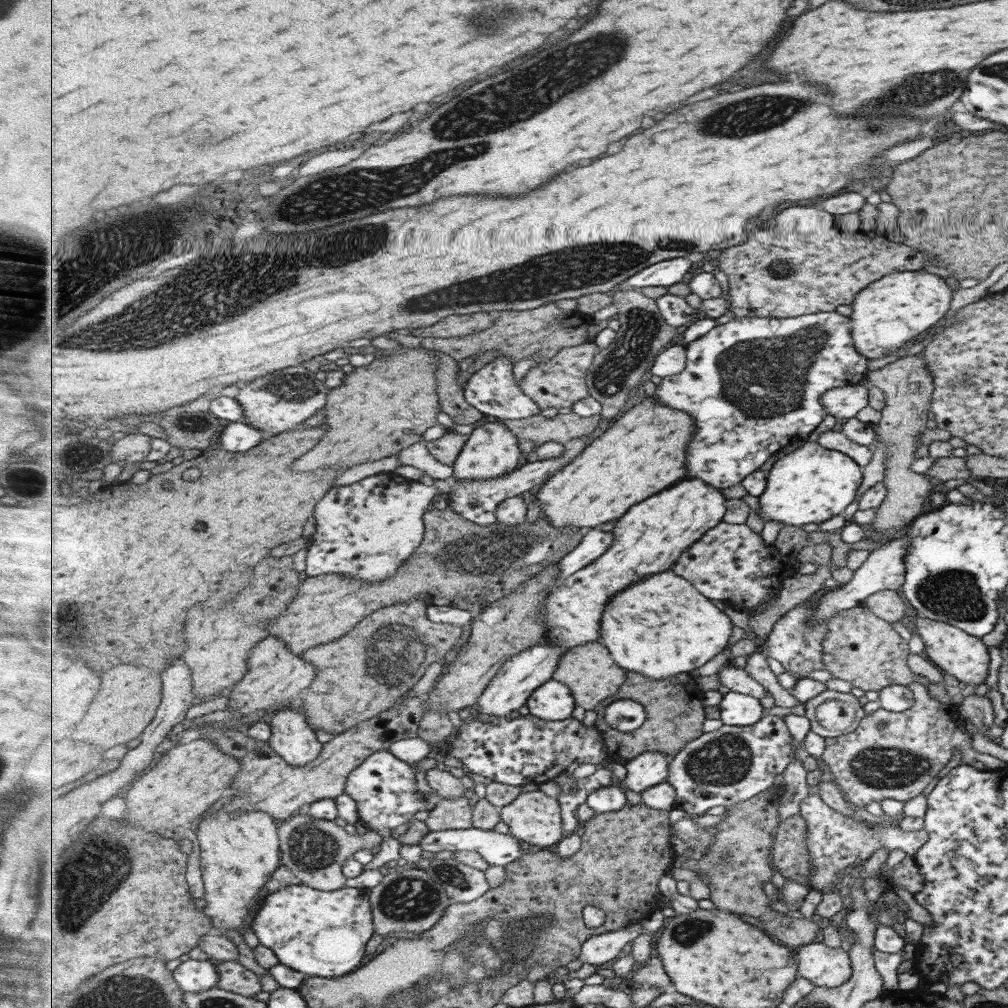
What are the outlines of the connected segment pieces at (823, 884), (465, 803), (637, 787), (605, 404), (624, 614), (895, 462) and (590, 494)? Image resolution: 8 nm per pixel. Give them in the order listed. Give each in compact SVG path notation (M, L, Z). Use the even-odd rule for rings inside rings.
M814 788L814 794L803 800L801 804L802 818L808 823L808 850L812 861L812 875L810 889L820 892L822 899L815 906L814 918L828 920L831 915L844 907L839 894L839 884L846 880L853 866L860 867L877 850L901 850L906 856L912 857L914 853L927 841L925 830L917 832L903 832L898 826L871 825L858 818L848 818L845 814L838 814L825 803ZM837 882L837 885L836 885ZM834 887L834 888L832 888ZM832 888L832 892L830 889Z
M461 796L457 800L443 798L435 805L433 810L423 815L423 820L431 831L468 830L474 828L474 807L469 804L469 798Z
M659 750L643 752L625 764L627 773L621 784L631 792L641 795L649 788L668 782L669 765L673 758L673 754Z
M640 290L617 291L614 304L619 308L619 320L623 328L618 330L613 348L609 346L598 354L596 362L593 362L593 370L589 370L591 396L602 405L603 418L613 418L627 406L627 400L631 397L630 390L643 384L657 358L671 347L679 334L679 328L665 320L657 301L645 296Z
M671 570L619 594L605 610L601 634L601 642L609 646L621 668L664 680L697 670L717 654L727 653L729 640L733 638L733 622L688 578Z
M921 353L904 356L891 364L883 364L879 370L867 372L865 378L869 379L869 386L877 387L884 397L884 406L880 411L881 419L874 425L874 430L875 442L885 447L886 466L885 478L882 479L885 498L875 508L875 517L864 529L871 539L885 543L900 534L913 518L927 509L927 498L936 489L935 480L923 474L915 474L909 469L915 460L914 452L919 434L925 430L934 389L931 374Z
M653 398L643 400L540 488L537 499L545 518L557 528L576 531L619 520L632 506L688 477L688 450L696 432L697 424L687 412L662 406Z

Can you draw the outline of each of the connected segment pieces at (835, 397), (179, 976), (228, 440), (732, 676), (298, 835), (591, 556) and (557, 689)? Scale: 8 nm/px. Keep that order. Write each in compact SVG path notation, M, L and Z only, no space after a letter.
M847 385L833 387L821 397L821 404L824 406L825 412L833 419L849 419L854 418L862 408L868 406L868 386Z
M190 960L174 970L177 983L185 992L207 992L219 984L219 971L215 961Z
M243 420L229 424L221 432L215 447L231 452L245 452L259 446L267 438L268 436L263 433L263 430L253 427Z
M727 663L717 670L719 682L730 688L733 692L748 694L759 700L763 700L767 694L771 694L760 682L757 682L745 668L740 668L732 663Z
M303 811L287 822L284 822L280 829L281 834L281 849L284 854L281 856L282 864L287 865L292 872L302 881L303 884L311 886L316 890L324 892L334 892L335 890L345 889L347 886L348 877L344 874L344 864L349 858L362 849L370 849L377 853L384 839L377 832L369 831L366 836L356 834L355 836L347 834L341 826L337 826L335 822L324 819L315 819L314 816L308 816Z
M591 530L587 536L583 536L583 542L578 544L573 552L566 554L560 560L561 573L557 575L557 585L560 586L572 574L595 562L611 548L613 543L615 543L615 534L613 532Z
M554 678L540 686L527 702L528 710L541 720L567 720L573 716L576 698L567 684Z

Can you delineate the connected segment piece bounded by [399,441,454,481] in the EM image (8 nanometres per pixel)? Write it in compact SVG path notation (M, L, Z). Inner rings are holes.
M419 441L400 452L399 462L402 466L411 466L429 475L432 479L447 480L453 478L454 466L442 464L426 451L426 444Z

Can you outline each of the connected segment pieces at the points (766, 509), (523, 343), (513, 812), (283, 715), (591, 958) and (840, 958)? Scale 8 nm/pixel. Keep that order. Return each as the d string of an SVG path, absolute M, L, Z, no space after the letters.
M819 443L804 444L779 458L768 472L765 493L760 496L761 507L757 510L759 519L764 522L779 522L783 525L805 526L829 522L837 514L845 514L853 502L857 502L857 492L864 482L865 466L853 462L852 458L836 450L827 450Z
M556 302L543 304L533 310L504 310L494 313L496 314L495 324L487 330L457 338L421 338L420 348L452 354L463 366L491 351L497 351L496 358L510 356L514 364L537 353L538 357L534 360L535 365L538 365L551 361L563 348L580 346L589 342L589 327L593 327L596 322L591 315L577 308L571 312L563 311Z
M537 789L521 793L511 804L501 809L502 822L509 827L509 833L527 845L533 845L545 849L546 847L558 845L565 837L564 815L557 798L547 796L545 792Z
M286 707L271 715L273 736L269 743L289 764L305 766L323 752L323 743L317 740L304 712Z
M638 923L637 925L621 928L621 930L591 936L589 940L583 943L579 959L587 964L599 966L607 964L607 962L620 957L623 948L643 932L645 932L645 927Z
M822 942L802 946L795 954L799 962L799 972L814 986L837 988L852 976L847 952L839 947L828 948Z

